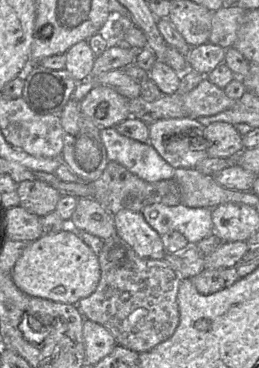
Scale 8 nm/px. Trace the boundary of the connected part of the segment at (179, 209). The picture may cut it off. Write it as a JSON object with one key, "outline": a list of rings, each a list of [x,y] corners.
{"outline":[[[154,203],[145,206],[141,213],[160,236],[169,231],[178,231],[190,245],[214,233],[211,208],[192,208],[183,203],[175,206]]]}

